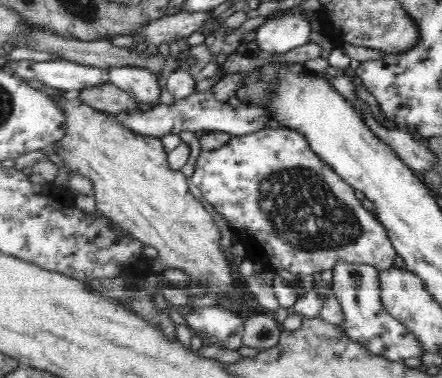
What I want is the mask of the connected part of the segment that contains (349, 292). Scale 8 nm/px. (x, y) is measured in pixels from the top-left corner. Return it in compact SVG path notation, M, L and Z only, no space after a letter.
M342 262L337 263L332 270L332 288L329 292L340 302L344 317L342 328L353 342L358 342L370 353L390 361L400 362L408 357L420 358L424 354L420 339L416 339L416 335L404 323L388 314L384 308L376 268L363 263Z

